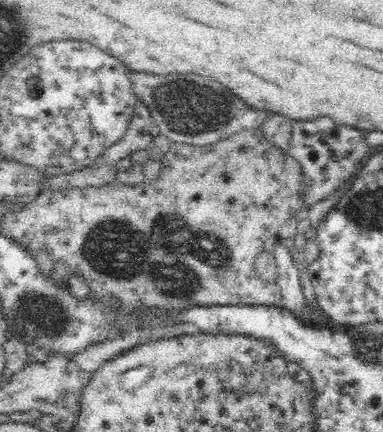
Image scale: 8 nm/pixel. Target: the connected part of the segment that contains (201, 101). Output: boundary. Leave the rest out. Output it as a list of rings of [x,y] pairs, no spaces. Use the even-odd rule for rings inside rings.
[[[131,72],[136,95],[144,99],[144,103],[150,107],[153,119],[159,128],[159,144],[187,143],[193,146],[209,146],[227,140],[229,136],[242,129],[260,127],[263,118],[260,118],[258,110],[248,106],[236,92],[228,90],[222,82],[210,76],[196,76],[196,74],[168,74],[168,76],[156,76],[152,73]]]

